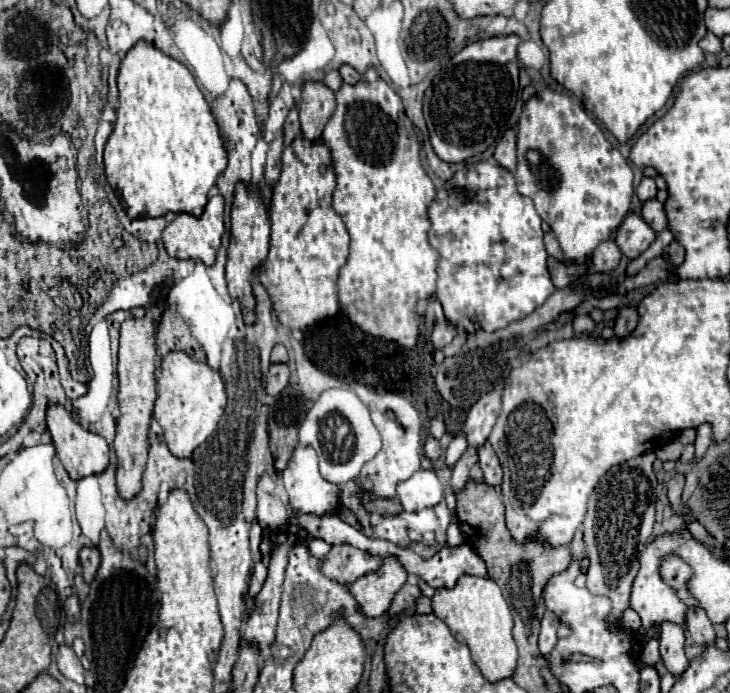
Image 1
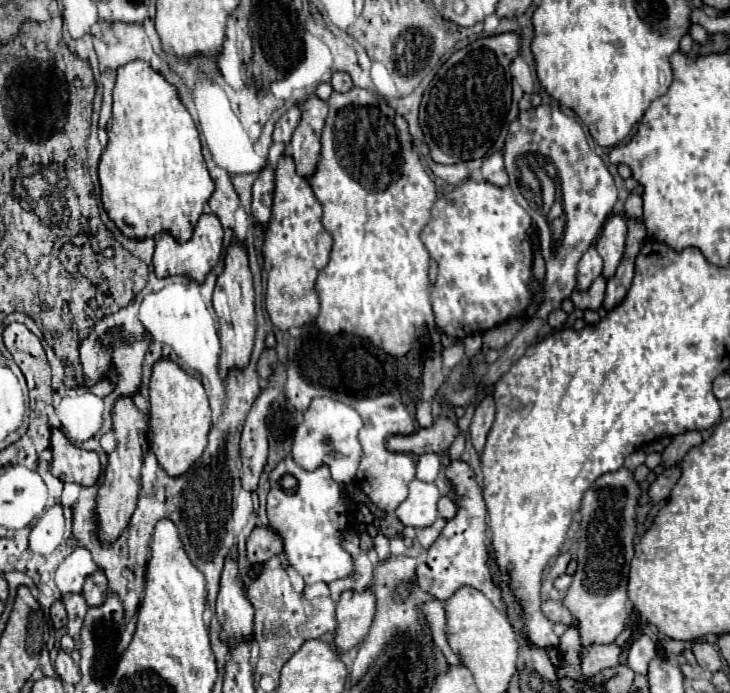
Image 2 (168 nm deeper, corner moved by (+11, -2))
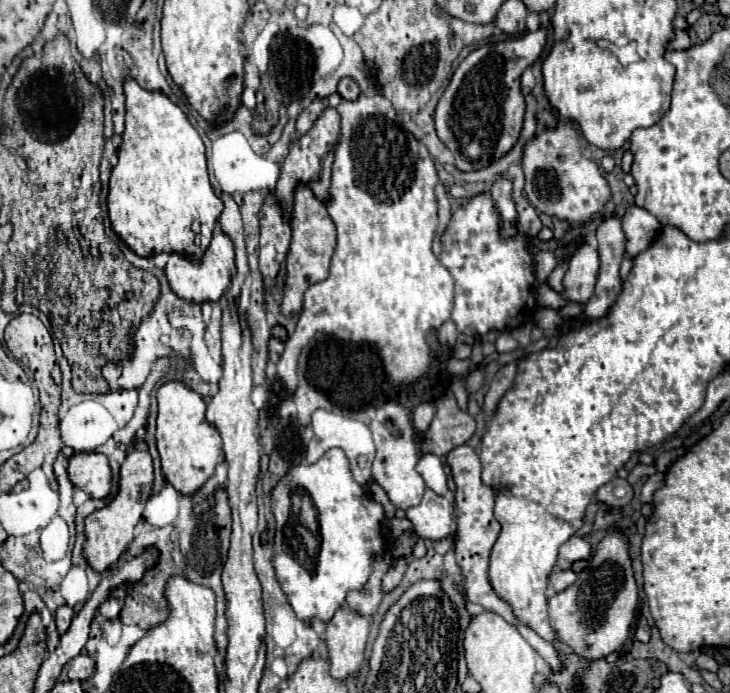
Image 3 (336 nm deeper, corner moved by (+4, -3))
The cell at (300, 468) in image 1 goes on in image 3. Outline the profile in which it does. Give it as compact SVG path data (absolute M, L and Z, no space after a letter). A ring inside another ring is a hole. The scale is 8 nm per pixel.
M339 449L327 451L313 465L301 463L289 469L289 473L271 491L271 509L277 521L273 545L275 577L301 621L327 623L333 613L345 605L349 591L361 591L367 585L373 571L373 559L389 547L389 541L385 539L385 509L375 499L367 497L365 487L353 479L349 459Z

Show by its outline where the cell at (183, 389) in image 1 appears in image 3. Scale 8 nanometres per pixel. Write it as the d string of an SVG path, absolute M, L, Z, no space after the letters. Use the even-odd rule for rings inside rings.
M165 383L157 391L159 417L157 417L157 449L161 455L161 467L167 483L179 493L191 495L199 491L213 475L215 467L223 461L221 437L205 421L205 401L199 393L191 391L183 383Z

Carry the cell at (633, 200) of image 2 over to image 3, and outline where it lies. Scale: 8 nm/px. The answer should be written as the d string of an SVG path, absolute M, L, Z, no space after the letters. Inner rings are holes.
M637 205L627 207L621 223L627 239L625 257L631 257L631 259L641 251L645 251L659 237L659 231L661 231L661 223L649 211Z

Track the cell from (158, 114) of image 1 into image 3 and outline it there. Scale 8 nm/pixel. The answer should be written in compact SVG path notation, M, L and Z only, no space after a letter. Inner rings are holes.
M135 79L125 81L127 117L123 143L119 147L119 163L111 173L109 187L109 219L113 231L125 241L139 257L151 257L157 253L177 253L193 263L201 263L205 249L209 247L215 221L223 211L223 201L213 193L205 163L205 145L189 123L187 115L171 103L163 93L151 93L137 85ZM193 221L199 221L199 235L191 229Z

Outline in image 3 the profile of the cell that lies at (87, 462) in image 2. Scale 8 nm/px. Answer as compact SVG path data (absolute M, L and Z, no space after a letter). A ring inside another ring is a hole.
M101 453L73 455L69 459L69 479L93 499L105 499L111 493L111 467Z

